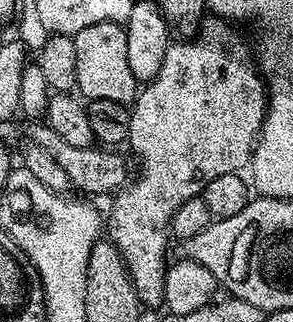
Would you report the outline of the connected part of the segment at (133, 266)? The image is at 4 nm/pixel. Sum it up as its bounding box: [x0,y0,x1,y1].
[106,16,268,306]

